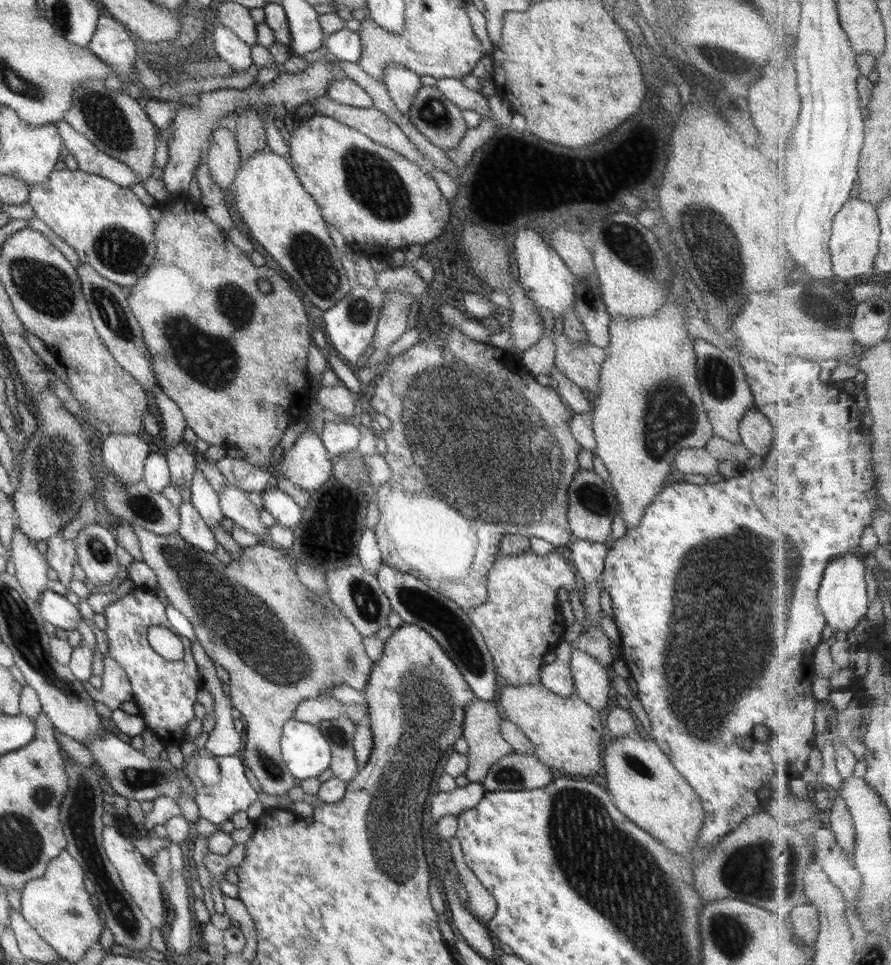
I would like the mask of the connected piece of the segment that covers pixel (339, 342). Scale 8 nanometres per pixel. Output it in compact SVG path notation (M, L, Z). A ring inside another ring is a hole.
M352 285L349 293L337 304L323 311L323 326L329 338L330 345L337 351L337 356L345 358L347 362L355 364L359 357L368 350L373 341L376 322L382 307L381 290L367 290L358 285Z

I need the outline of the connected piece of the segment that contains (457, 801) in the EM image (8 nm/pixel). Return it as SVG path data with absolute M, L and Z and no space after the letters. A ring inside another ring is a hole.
M479 782L468 783L465 787L455 787L451 792L437 791L429 798L429 814L427 824L437 822L442 816L451 814L457 816L462 810L467 810L477 804L486 790Z

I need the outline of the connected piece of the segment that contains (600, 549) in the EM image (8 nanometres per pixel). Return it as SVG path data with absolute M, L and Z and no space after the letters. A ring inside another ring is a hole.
M572 539L567 545L571 560L585 584L596 583L601 579L607 549L603 543Z

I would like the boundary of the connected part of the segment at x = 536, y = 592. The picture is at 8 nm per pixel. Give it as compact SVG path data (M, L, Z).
M530 550L515 556L495 556L489 569L486 601L466 611L492 656L498 680L511 686L539 683L542 658L564 636L557 590L573 590L575 576L565 558L552 551L539 558Z

